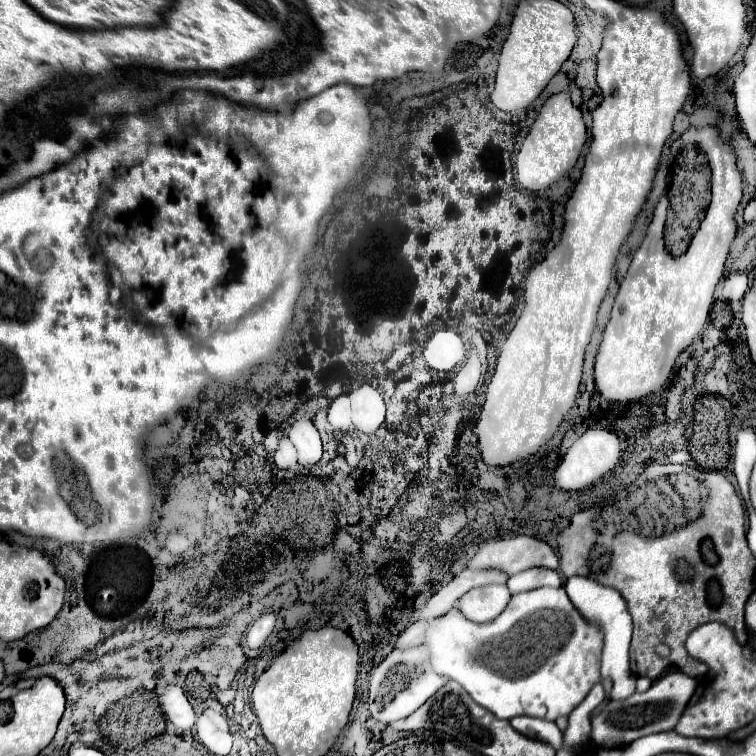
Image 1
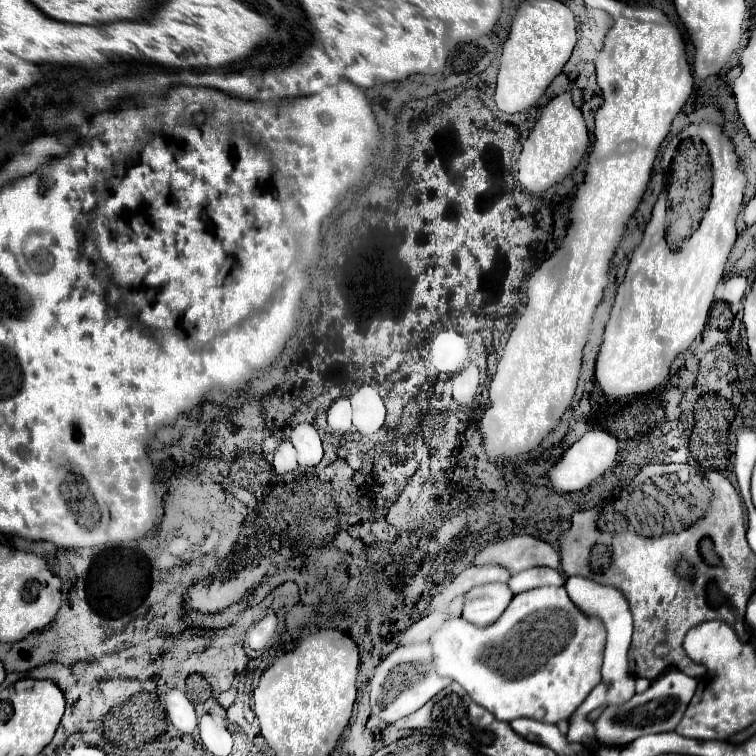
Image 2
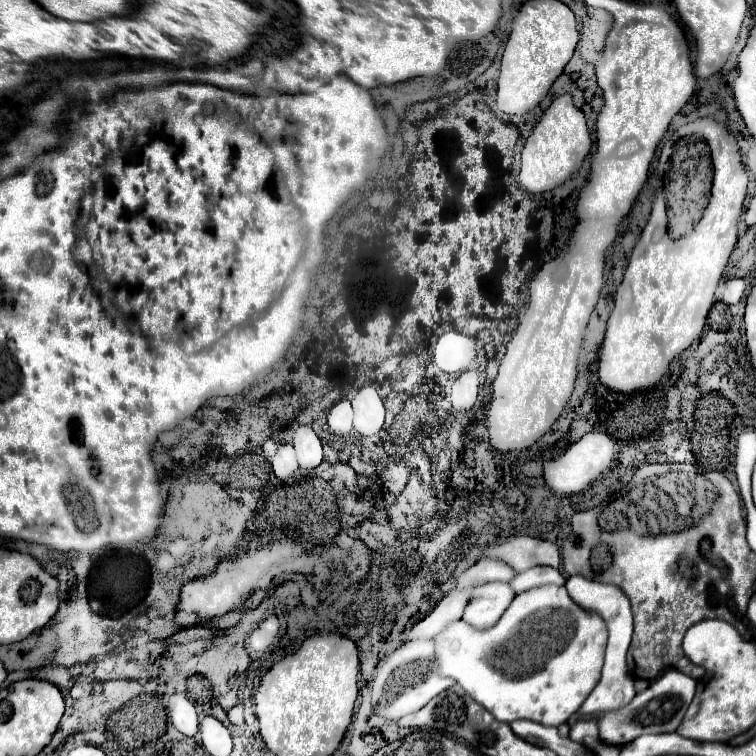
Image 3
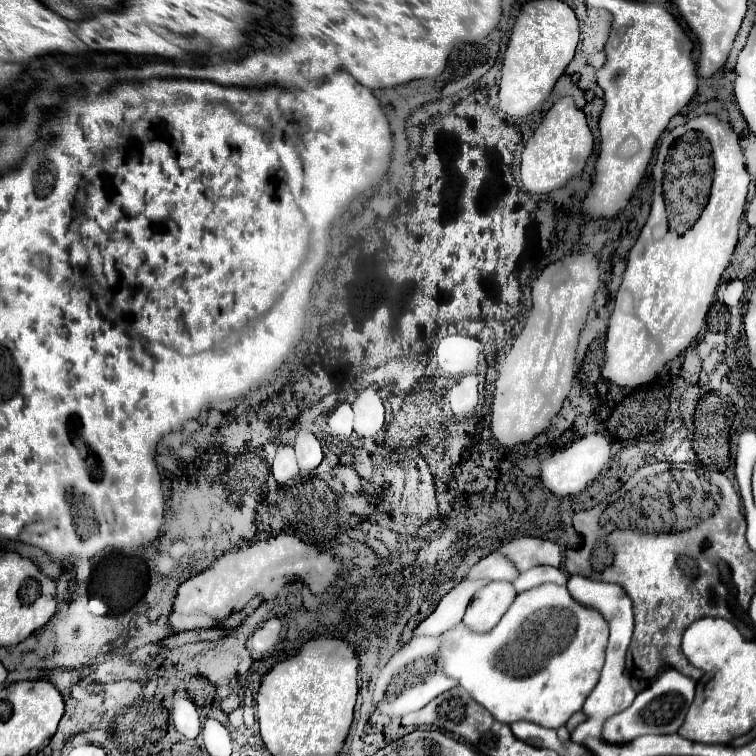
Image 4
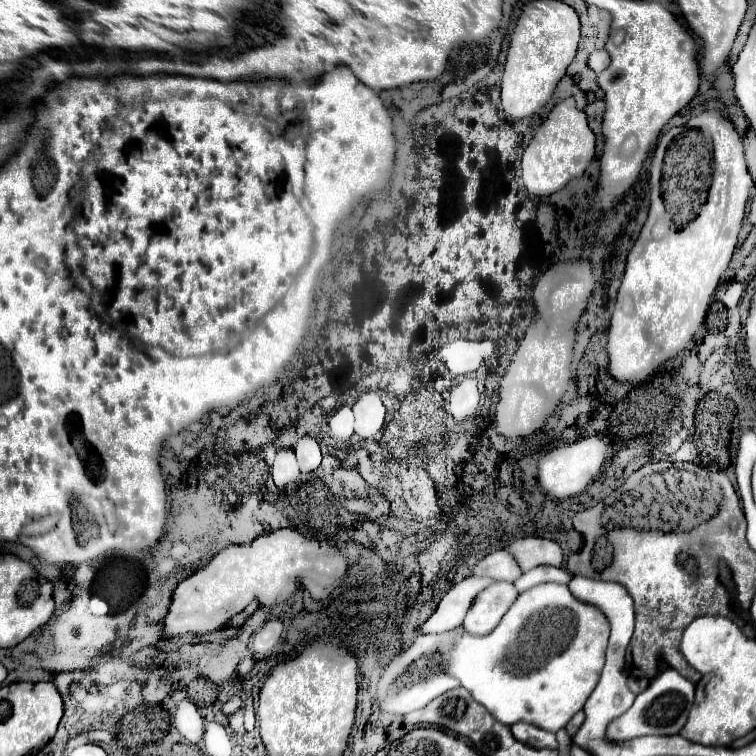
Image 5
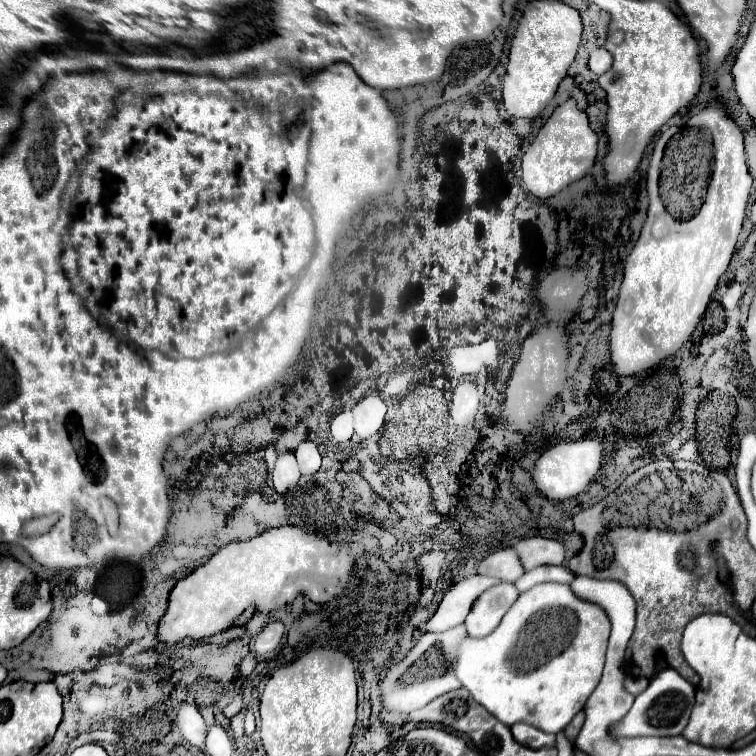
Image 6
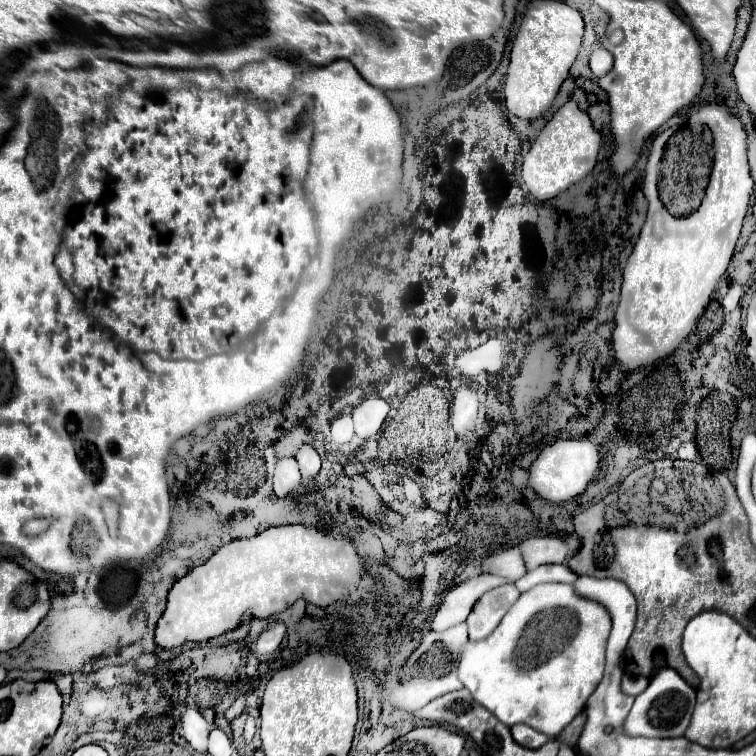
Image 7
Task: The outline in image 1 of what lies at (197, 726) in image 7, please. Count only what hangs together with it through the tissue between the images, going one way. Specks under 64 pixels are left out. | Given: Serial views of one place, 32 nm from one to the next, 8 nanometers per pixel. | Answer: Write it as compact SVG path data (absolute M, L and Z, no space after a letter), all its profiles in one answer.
M170 684L160 694L160 706L164 716L178 728L178 730L192 730L196 716L194 710L178 684Z

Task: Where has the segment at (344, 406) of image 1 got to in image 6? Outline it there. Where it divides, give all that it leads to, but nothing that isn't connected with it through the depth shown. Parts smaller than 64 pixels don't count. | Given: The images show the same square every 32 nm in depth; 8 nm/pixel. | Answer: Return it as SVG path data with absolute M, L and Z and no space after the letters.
M343 409L336 416L330 420L330 431L333 438L339 442L344 443L350 440L353 435L353 414L351 410Z

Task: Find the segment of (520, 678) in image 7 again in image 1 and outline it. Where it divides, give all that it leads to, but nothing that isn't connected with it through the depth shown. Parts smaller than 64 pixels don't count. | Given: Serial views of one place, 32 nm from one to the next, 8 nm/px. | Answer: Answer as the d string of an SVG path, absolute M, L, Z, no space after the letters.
M536 588L536 590L530 590L530 592L522 592L522 594L516 594L510 598L508 606L504 608L504 612L492 620L492 622L486 622L486 624L474 624L470 620L464 618L462 612L448 612L444 614L442 618L438 618L426 632L424 636L424 646L428 648L428 660L432 664L432 668L440 674L440 676L446 676L446 678L452 678L456 680L480 706L484 706L486 710L490 710L494 716L502 718L502 720L510 720L514 716L522 716L522 714L528 714L528 716L536 716L536 718L548 718L548 720L556 720L558 716L568 716L584 698L586 694L590 692L590 688L600 680L600 650L602 650L602 632L594 626L594 624L588 624L580 614L578 610L572 606L572 602L568 600L566 596L566 590L564 588Z

